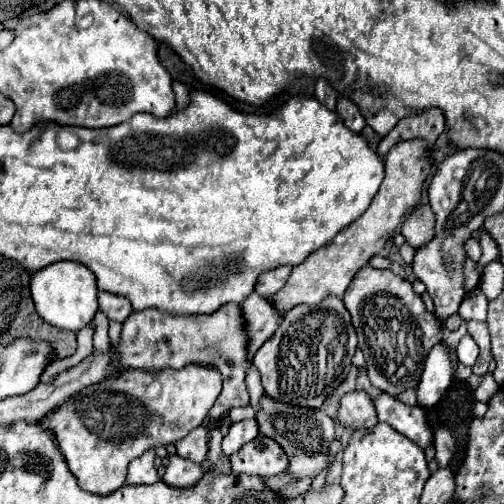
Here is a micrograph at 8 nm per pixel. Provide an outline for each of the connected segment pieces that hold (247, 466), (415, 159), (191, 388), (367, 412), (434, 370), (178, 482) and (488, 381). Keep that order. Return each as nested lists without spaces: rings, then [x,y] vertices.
[[[258,435],[230,459],[234,473],[272,477],[288,469],[288,455],[284,453],[284,449],[280,449],[276,441],[264,435]]]
[[[422,139],[396,143],[384,157],[384,163],[386,177],[366,213],[358,217],[352,225],[342,229],[334,237],[334,241],[308,255],[304,263],[296,265],[288,277],[288,285],[284,285],[284,289],[280,289],[276,297],[268,297],[268,301],[272,301],[272,305],[276,305],[280,313],[286,313],[302,303],[320,305],[322,299],[328,295],[342,297],[350,281],[354,279],[354,273],[358,273],[370,261],[370,257],[376,255],[386,245],[386,241],[394,237],[394,231],[398,231],[398,227],[402,225],[404,215],[408,215],[420,205],[424,181],[432,173],[432,151],[428,153],[426,143]]]
[[[208,365],[164,369],[164,373],[156,373],[156,377],[152,377],[152,373],[140,373],[140,369],[124,369],[116,377],[80,389],[80,393],[74,393],[60,407],[54,407],[46,417],[42,417],[40,423],[44,429],[50,429],[54,433],[70,471],[78,479],[80,489],[96,495],[108,495],[124,485],[128,463],[134,457],[140,457],[152,447],[176,443],[178,439],[186,437],[194,427],[202,425],[220,389],[220,373],[216,373],[216,369],[208,369]]]
[[[350,391],[342,395],[336,419],[342,427],[350,429],[362,429],[362,427],[368,429],[378,423],[376,407],[372,405],[372,399],[366,391]]]
[[[438,343],[432,347],[424,373],[420,377],[420,385],[416,387],[416,401],[424,409],[432,409],[452,383],[452,361],[450,349],[446,343]]]
[[[176,453],[174,455],[168,455],[168,459],[170,459],[170,463],[166,465],[166,473],[162,477],[162,481],[168,483],[168,485],[174,485],[174,487],[190,487],[204,473],[202,465],[196,465],[194,461],[188,461],[188,459],[184,459],[184,457],[176,455]]]
[[[486,373],[486,375],[482,377],[482,383],[476,387],[474,397],[476,397],[477,401],[484,401],[484,403],[486,403],[496,391],[498,391],[498,385],[494,383],[492,373]]]

